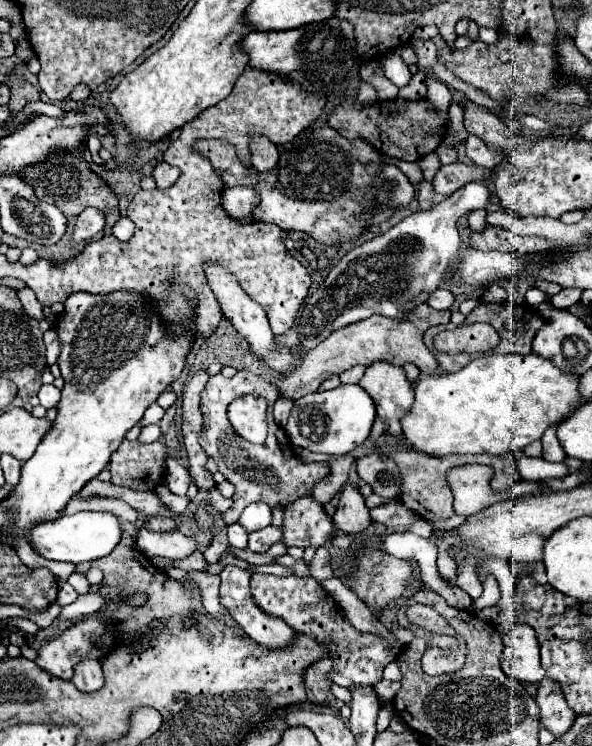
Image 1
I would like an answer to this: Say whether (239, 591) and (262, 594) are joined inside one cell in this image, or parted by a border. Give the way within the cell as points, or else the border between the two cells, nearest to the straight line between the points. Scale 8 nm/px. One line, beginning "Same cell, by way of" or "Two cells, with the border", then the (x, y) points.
Two cells, with the border (252, 574), (250, 591), (256, 605), (265, 614), (273, 615), (275, 618), (282, 618), (298, 633)

